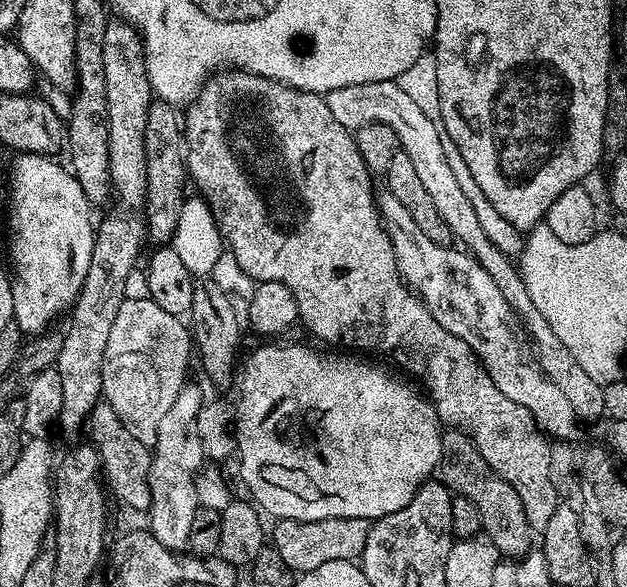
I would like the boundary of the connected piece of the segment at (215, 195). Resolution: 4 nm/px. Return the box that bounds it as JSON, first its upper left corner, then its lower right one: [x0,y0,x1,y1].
[184,68,560,532]

